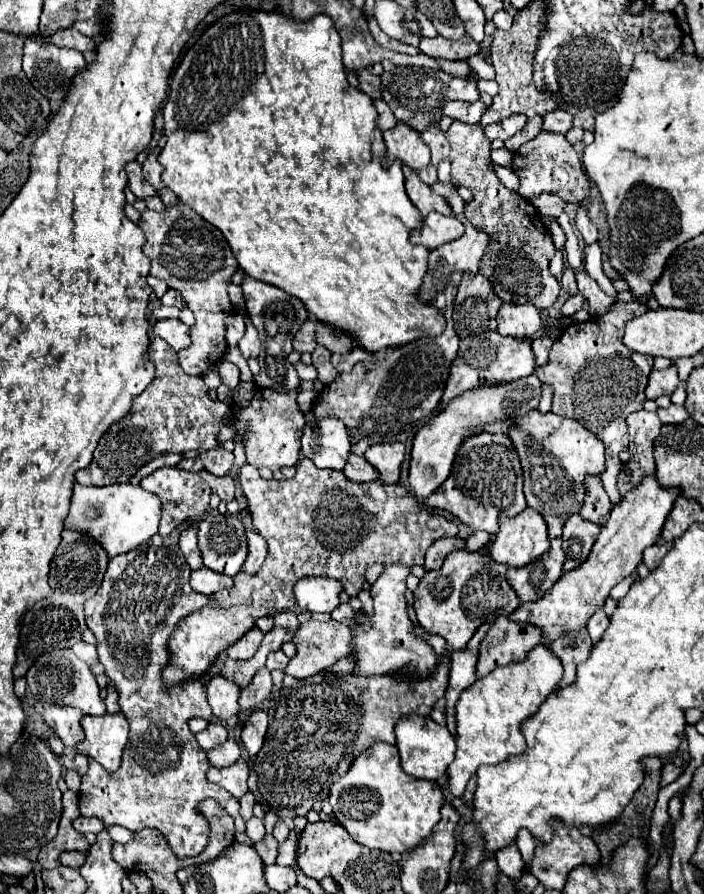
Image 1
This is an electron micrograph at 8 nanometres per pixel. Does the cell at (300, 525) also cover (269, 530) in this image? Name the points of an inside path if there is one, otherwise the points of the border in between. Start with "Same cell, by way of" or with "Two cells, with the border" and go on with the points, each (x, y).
Same cell, by way of (285, 529)

